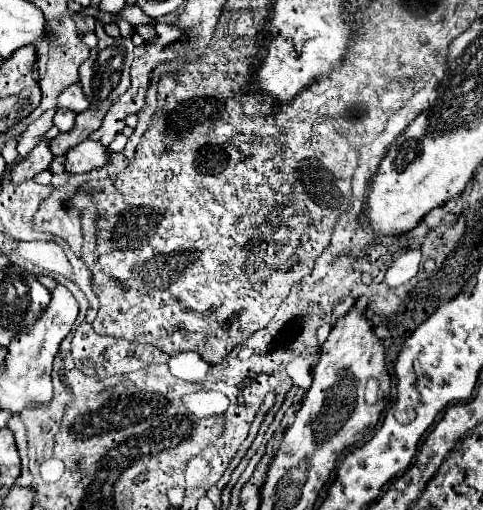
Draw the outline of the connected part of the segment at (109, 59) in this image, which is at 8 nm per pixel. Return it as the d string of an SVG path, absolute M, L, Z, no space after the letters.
M102 23L96 25L96 35L98 35L98 45L90 51L90 57L80 67L80 85L84 89L86 99L90 101L90 107L88 107L88 111L76 115L76 125L72 127L72 131L60 133L56 139L50 141L52 155L66 155L66 151L70 147L86 141L88 135L94 133L102 125L102 119L108 113L108 109L112 107L112 103L122 93L126 93L126 89L130 87L130 65L132 65L132 51L134 51L132 41L122 39L122 37L114 39L114 37L106 35L102 29Z

